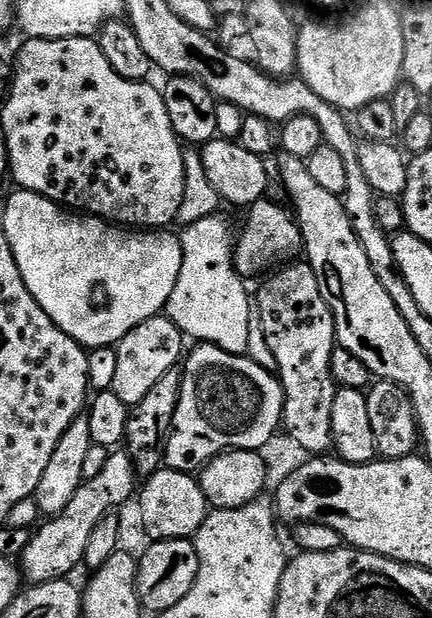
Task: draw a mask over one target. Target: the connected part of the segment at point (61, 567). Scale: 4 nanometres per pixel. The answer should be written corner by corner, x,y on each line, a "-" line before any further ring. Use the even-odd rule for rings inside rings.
126,450
110,452
104,470
96,478
82,481
80,490
72,497
72,502
59,516
51,516
33,533
27,548
20,557
20,571
31,585
43,584
49,580
60,580
69,577
84,564
84,549
88,546
88,537
100,522
100,518
111,515
126,499
135,495
140,477
134,470
134,463

